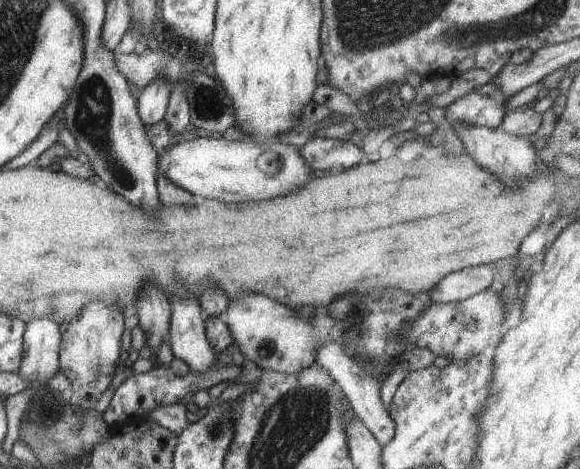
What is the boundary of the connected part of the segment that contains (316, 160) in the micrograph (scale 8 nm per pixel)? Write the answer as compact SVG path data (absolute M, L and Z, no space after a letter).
M311 136L299 148L312 171L337 173L366 161L366 154L349 140Z

